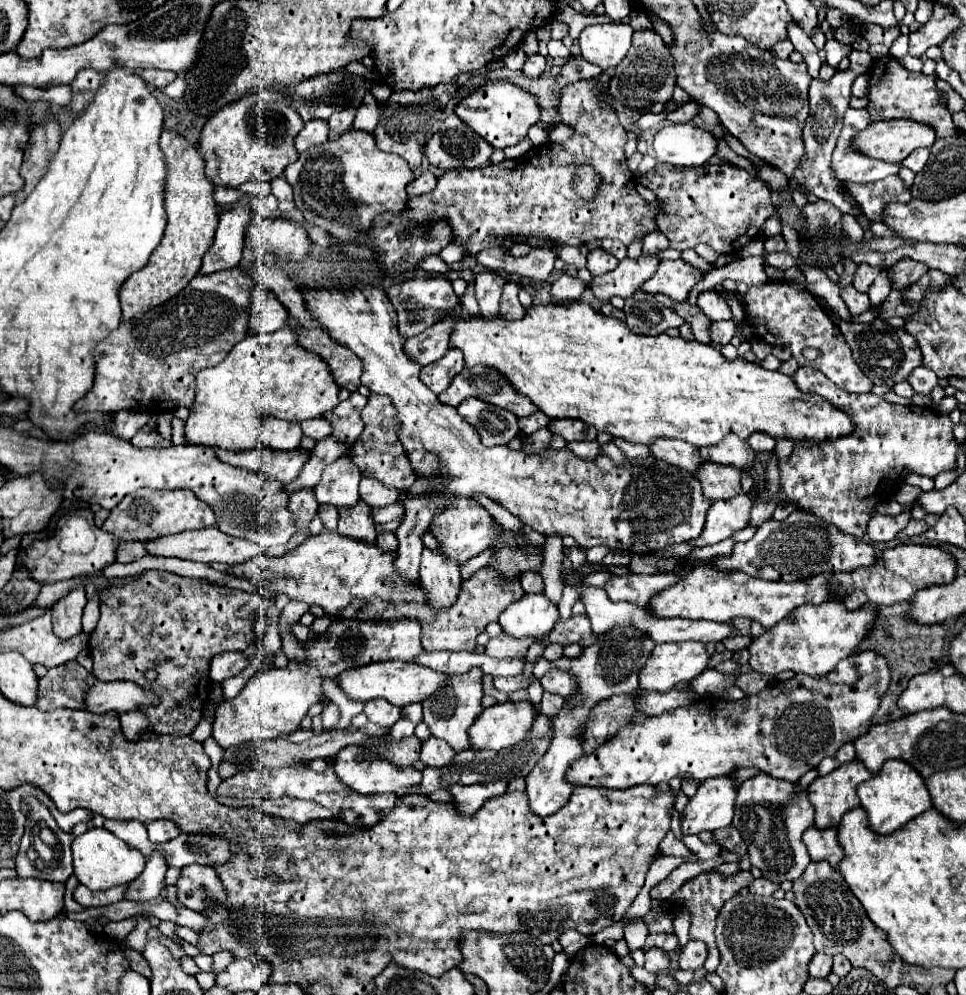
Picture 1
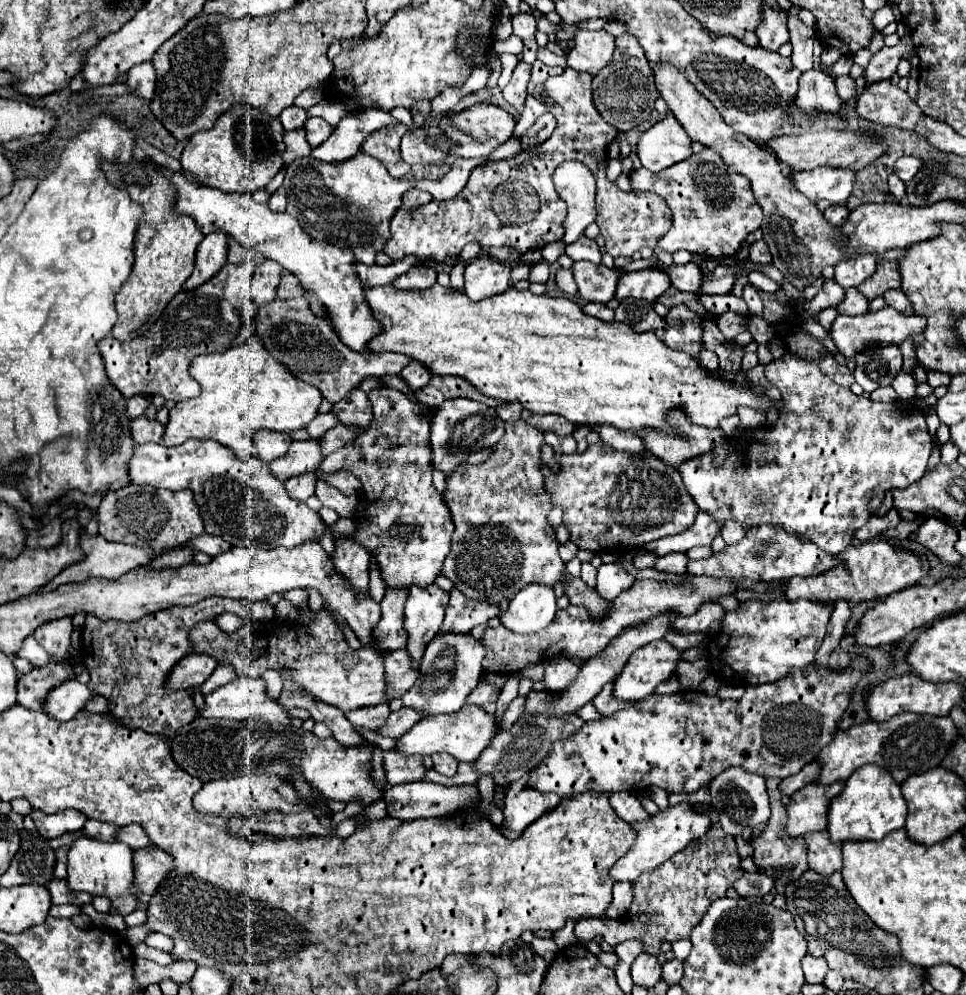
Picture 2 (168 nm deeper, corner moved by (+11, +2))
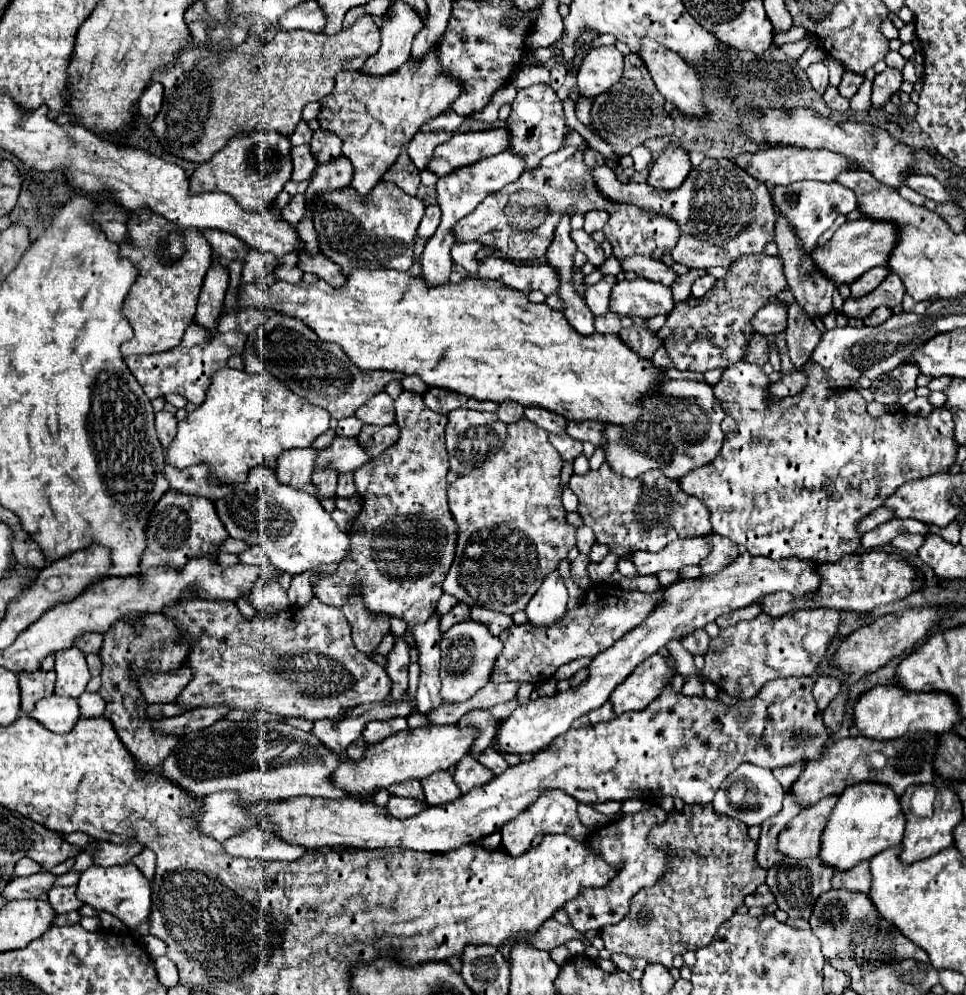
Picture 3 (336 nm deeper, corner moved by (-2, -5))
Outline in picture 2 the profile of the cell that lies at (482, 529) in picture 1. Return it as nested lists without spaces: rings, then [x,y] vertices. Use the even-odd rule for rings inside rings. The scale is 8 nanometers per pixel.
[[[390,387],[374,389],[368,393],[374,409],[374,419],[366,429],[366,435],[342,451],[330,453],[322,461],[322,471],[350,471],[362,483],[362,497],[356,511],[358,529],[350,535],[360,543],[374,559],[380,569],[380,577],[386,587],[392,589],[410,589],[412,585],[428,587],[438,577],[442,569],[442,559],[450,551],[450,535],[454,525],[450,523],[450,511],[442,503],[442,495],[432,485],[432,463],[430,463],[430,421],[432,417],[422,411],[418,403],[408,399],[406,393]]]

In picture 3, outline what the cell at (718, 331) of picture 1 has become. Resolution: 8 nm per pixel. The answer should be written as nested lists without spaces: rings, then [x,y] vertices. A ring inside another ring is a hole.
[[[767,304],[751,318],[751,328],[763,336],[779,334],[787,328],[787,310],[781,304]]]

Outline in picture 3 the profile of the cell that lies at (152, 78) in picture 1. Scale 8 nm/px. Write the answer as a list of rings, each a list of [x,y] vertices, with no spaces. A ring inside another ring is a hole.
[[[151,82],[143,90],[143,94],[141,94],[139,102],[137,102],[137,108],[145,118],[155,118],[155,114],[161,108],[161,102],[163,102],[163,86],[159,82]]]

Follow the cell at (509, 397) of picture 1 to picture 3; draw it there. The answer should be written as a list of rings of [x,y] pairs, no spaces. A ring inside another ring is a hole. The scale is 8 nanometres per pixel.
[[[429,388],[427,394],[423,396],[423,400],[433,412],[441,412],[441,414],[447,414],[455,408],[495,412],[499,406],[495,402],[479,402],[475,398],[463,398],[463,394],[451,394],[451,390],[439,390],[439,388]]]

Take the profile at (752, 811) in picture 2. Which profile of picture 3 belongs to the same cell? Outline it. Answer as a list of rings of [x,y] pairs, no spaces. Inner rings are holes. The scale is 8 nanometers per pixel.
[[[741,764],[725,780],[725,784],[717,790],[715,800],[713,800],[713,808],[719,810],[719,814],[727,814],[731,818],[737,818],[747,828],[751,828],[751,826],[763,824],[767,818],[771,818],[773,814],[777,814],[781,810],[783,796],[785,796],[785,792],[783,792],[781,784],[775,780],[775,776],[773,776],[771,770],[759,768],[755,764]]]

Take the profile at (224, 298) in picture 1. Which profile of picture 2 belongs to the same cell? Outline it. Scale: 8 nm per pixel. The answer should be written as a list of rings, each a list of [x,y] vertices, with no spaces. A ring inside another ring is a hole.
[[[244,261],[244,263],[226,263],[210,281],[206,281],[202,287],[194,289],[194,291],[180,291],[166,307],[166,311],[162,313],[162,317],[148,325],[146,335],[136,337],[134,341],[128,343],[120,343],[112,337],[106,337],[98,343],[98,349],[104,357],[104,365],[106,365],[106,373],[110,377],[110,381],[114,383],[114,387],[124,395],[124,397],[134,397],[134,395],[162,395],[164,399],[172,399],[172,401],[184,401],[190,397],[196,397],[200,391],[200,385],[188,375],[188,365],[192,363],[192,359],[196,355],[202,353],[218,353],[218,351],[226,351],[226,347],[232,343],[232,339],[236,339],[236,335],[242,329],[242,319],[238,313],[242,313],[242,301],[238,299],[240,293],[248,293],[250,281],[252,281],[252,273],[254,273],[254,263],[252,261]]]

